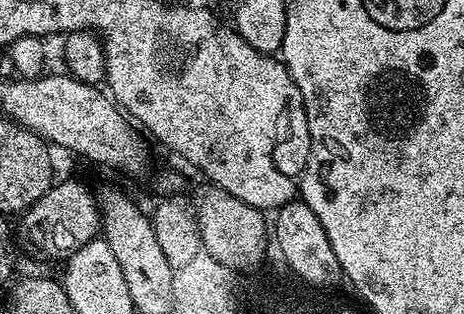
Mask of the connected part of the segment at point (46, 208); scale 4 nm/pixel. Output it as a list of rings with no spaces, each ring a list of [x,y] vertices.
[[[78,180],[55,183],[31,208],[26,209],[21,220],[36,247],[43,248],[46,252],[63,254],[75,252],[88,242],[99,239],[100,229],[103,227],[99,197],[94,197],[89,186]]]

